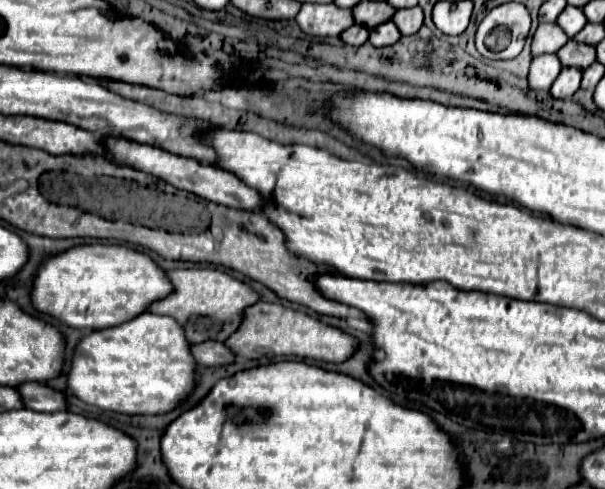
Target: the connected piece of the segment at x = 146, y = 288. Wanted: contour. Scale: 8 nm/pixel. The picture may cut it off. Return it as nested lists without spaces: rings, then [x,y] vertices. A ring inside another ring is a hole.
[[[91,243],[45,259],[35,277],[31,301],[41,313],[71,327],[107,329],[109,325],[121,325],[121,321],[137,317],[137,313],[145,313],[149,301],[161,301],[169,293],[173,293],[173,285],[169,285],[169,277],[165,277],[165,271],[151,255],[127,245]]]

